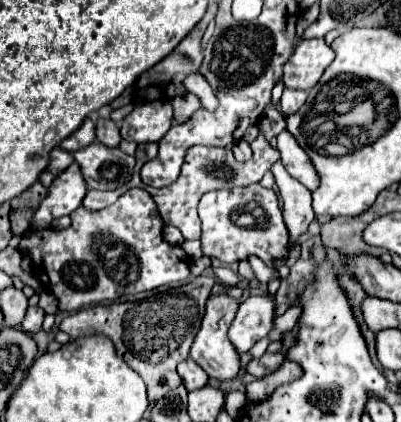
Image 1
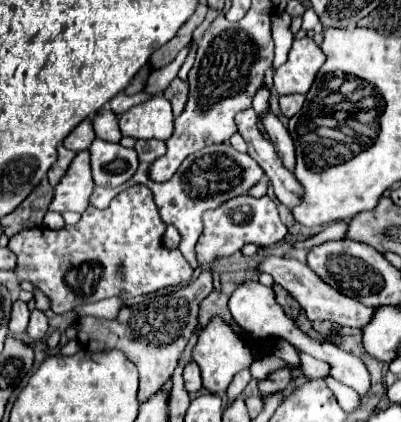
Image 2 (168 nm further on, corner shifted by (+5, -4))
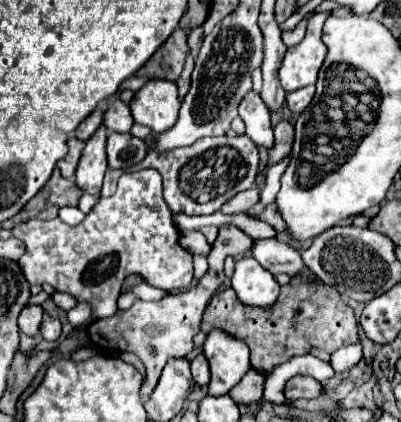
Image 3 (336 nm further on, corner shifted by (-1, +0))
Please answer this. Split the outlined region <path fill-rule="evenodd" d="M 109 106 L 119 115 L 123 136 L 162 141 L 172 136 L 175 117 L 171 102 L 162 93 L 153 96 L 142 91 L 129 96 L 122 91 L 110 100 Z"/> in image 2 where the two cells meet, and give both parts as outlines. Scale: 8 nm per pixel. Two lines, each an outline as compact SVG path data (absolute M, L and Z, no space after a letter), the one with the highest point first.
M124 91L119 92L119 95L114 96L109 102L110 109L115 112L115 114L122 115L126 110L136 106L138 103L142 103L148 100L151 95L145 93L144 91L139 92L138 94L128 95Z
M162 93L119 115L121 133L134 139L166 141L172 136L174 122L171 102Z

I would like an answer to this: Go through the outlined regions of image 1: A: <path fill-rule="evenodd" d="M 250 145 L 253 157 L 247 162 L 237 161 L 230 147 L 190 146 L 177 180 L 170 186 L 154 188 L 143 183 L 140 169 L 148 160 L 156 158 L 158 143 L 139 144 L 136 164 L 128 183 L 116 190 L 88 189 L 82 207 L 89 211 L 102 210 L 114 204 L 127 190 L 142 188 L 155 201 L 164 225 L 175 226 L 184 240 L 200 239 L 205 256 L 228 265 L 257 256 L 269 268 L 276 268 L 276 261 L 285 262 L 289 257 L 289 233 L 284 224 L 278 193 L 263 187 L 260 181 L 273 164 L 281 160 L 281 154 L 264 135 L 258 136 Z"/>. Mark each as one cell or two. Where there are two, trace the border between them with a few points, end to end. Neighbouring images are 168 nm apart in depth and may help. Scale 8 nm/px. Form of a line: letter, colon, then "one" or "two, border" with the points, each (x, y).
A: two, border (259, 183), (207, 191), (197, 202), (197, 214), (201, 222), (200, 238)

